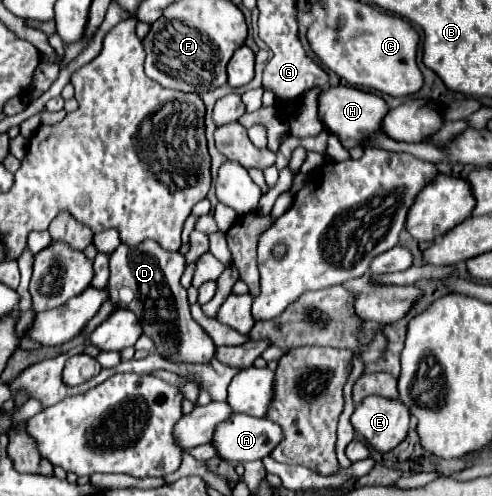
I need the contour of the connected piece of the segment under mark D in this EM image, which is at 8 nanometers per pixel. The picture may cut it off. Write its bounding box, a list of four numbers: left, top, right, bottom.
[108,241,216,363]

